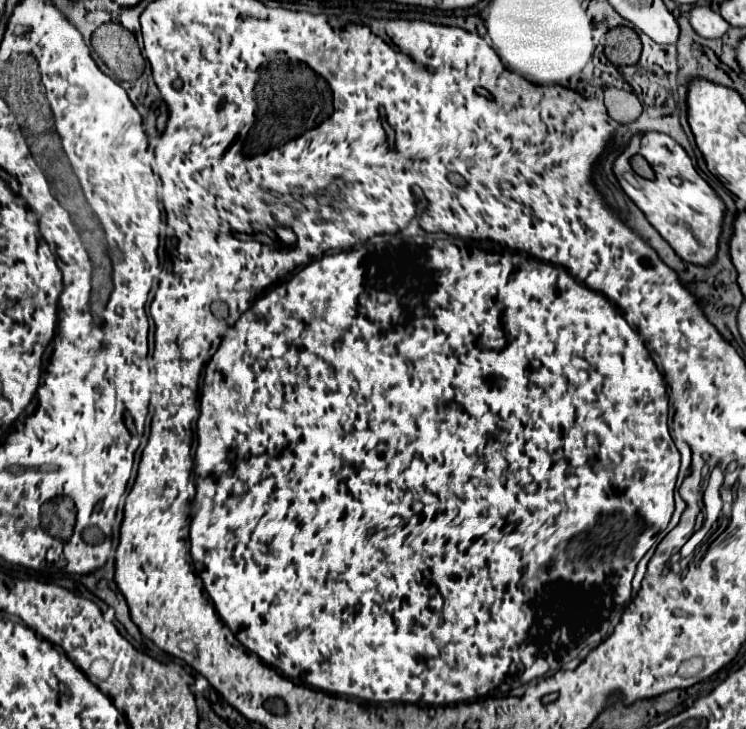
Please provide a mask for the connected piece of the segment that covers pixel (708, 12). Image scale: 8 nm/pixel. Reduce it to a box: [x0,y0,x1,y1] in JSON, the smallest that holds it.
[690,5,728,39]

